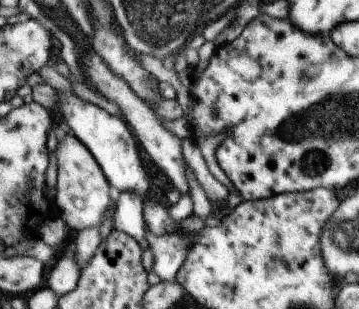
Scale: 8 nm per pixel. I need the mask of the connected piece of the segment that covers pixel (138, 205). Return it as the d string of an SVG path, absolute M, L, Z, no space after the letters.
M123 191L118 197L118 206L114 215L113 229L124 231L133 236L135 241L141 243L141 247L147 249L147 224L145 225L144 200L135 191Z

